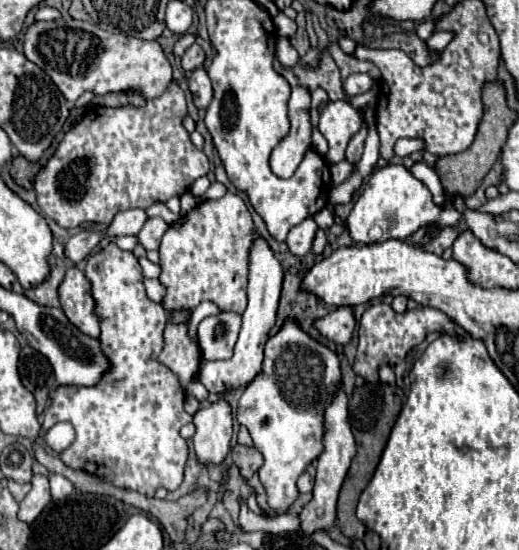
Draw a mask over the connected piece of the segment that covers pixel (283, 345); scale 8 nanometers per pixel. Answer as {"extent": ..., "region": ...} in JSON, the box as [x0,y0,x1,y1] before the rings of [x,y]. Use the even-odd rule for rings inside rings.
{"extent":[237,317,341,515],"region":[[[293,317],[285,319],[281,329],[267,339],[263,371],[243,391],[237,421],[249,429],[255,447],[265,457],[259,477],[269,497],[269,509],[277,515],[285,513],[285,509],[273,509],[273,501],[291,503],[297,497],[297,477],[323,453],[323,411],[331,403],[331,395],[335,395],[341,379],[341,359],[337,353],[303,331]],[[319,393],[321,413],[317,413],[313,401]]]}

